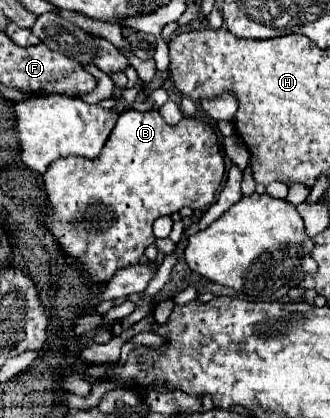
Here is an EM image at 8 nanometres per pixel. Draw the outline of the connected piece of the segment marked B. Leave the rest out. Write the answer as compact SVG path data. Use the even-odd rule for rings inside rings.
M127 109L119 113L117 125L113 127L109 141L97 159L87 159L85 163L83 157L65 157L49 165L45 173L45 191L47 203L51 205L51 215L43 215L41 221L57 237L63 251L85 265L93 281L109 281L119 269L137 265L145 247L155 243L151 225L157 217L173 215L181 207L191 207L197 211L207 209L217 197L223 175L223 151L217 131L209 121L199 117L183 117L177 125L169 125L157 109Z

